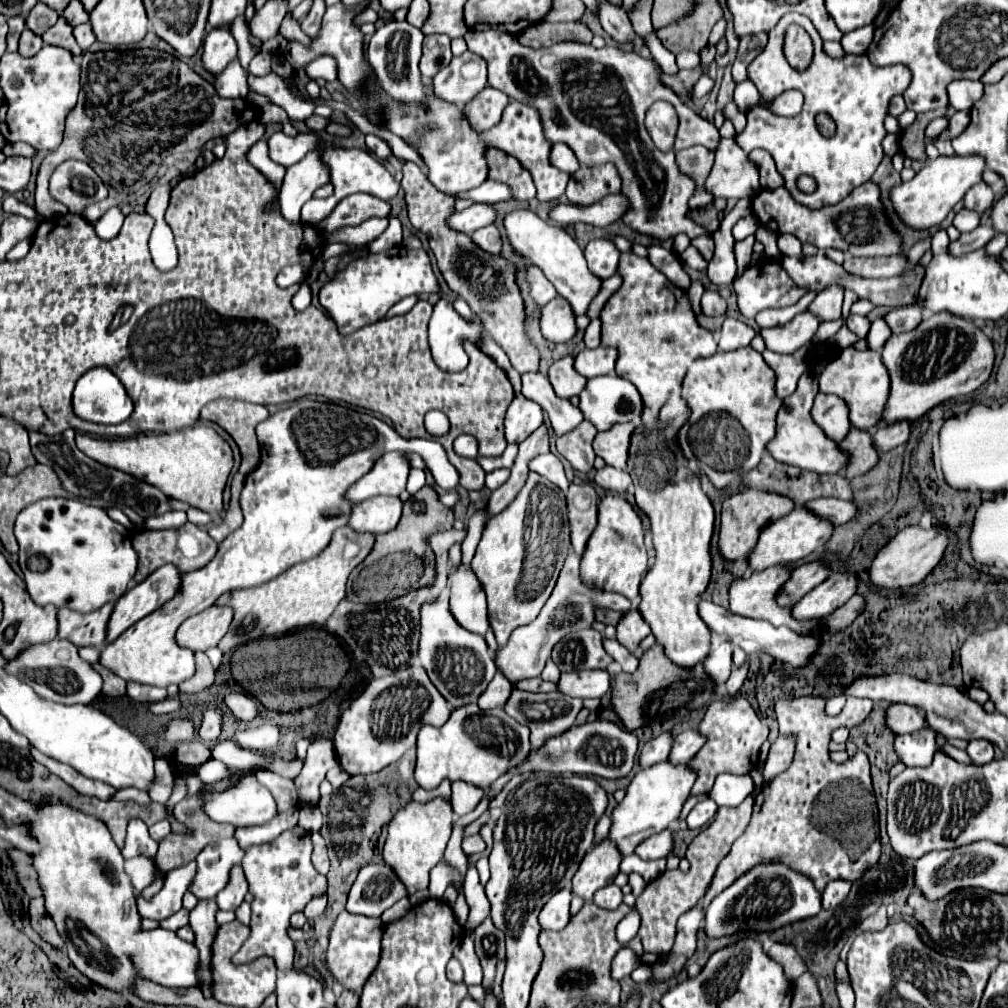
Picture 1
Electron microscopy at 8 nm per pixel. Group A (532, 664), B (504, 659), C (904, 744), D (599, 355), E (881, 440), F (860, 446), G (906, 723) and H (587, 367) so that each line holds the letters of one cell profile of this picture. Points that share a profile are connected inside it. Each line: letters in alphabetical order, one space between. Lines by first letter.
A B
C
D H
E
F
G

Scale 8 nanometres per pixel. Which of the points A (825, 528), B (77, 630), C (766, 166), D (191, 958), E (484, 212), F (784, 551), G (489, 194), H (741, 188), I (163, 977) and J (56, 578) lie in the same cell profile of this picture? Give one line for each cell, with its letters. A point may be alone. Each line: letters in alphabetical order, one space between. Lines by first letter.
A F
B
C
D I
E
G
H
J

